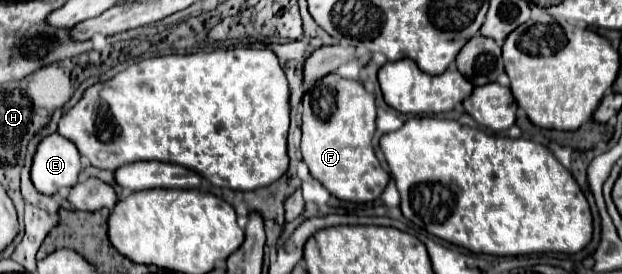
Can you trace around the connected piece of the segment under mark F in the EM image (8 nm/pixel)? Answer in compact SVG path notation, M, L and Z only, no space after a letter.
M335 72L317 80L313 90L303 96L303 162L307 164L311 176L339 200L371 202L379 198L389 182L389 174L379 166L371 146L371 138L375 134L375 114L377 108L373 94L369 94L361 82L341 78Z

